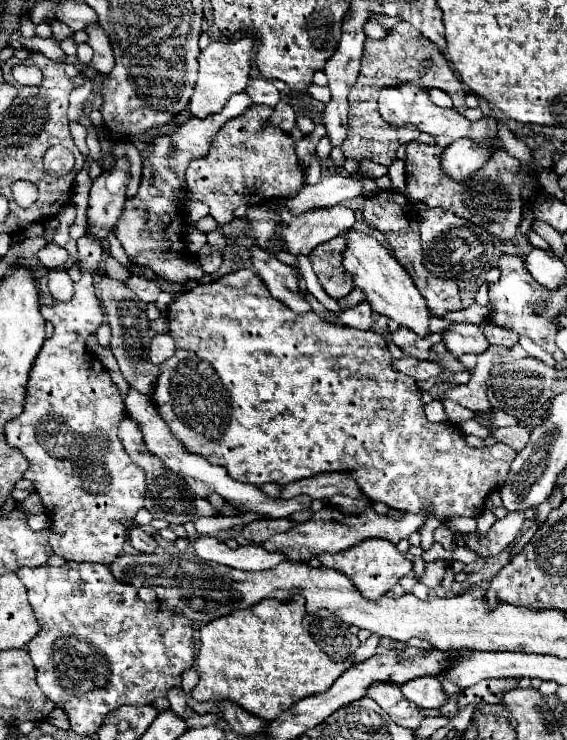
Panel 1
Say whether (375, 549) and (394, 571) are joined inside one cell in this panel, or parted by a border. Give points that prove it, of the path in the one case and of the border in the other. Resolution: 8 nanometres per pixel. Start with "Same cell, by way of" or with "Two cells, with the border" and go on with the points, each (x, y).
Same cell, by way of (389, 571)

